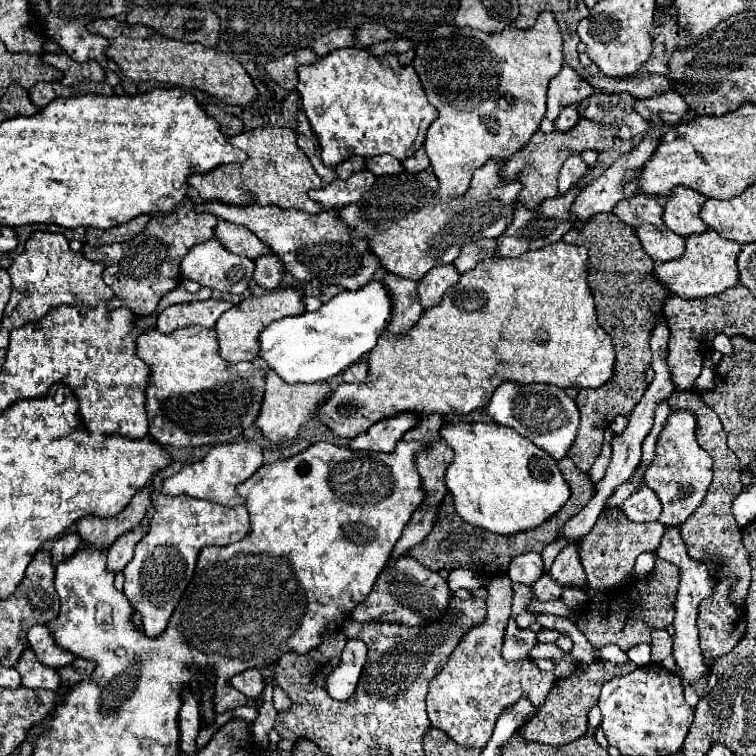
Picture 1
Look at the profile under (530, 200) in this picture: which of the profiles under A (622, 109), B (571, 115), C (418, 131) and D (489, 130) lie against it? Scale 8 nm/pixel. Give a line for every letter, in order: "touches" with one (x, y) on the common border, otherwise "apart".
A: touches (602, 123)
B: touches (570, 128)
C: apart
D: touches (521, 147)

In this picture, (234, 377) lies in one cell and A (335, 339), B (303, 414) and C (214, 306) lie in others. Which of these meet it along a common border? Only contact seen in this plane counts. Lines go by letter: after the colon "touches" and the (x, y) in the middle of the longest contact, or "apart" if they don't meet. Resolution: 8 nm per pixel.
A: touches (261, 365)
B: touches (262, 397)
C: touches (182, 327)

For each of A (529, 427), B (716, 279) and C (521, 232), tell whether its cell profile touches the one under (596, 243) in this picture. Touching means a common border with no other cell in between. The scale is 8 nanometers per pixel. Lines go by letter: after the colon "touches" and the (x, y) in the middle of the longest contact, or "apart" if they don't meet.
A: touches (577, 427)
B: touches (659, 280)
C: touches (567, 231)

